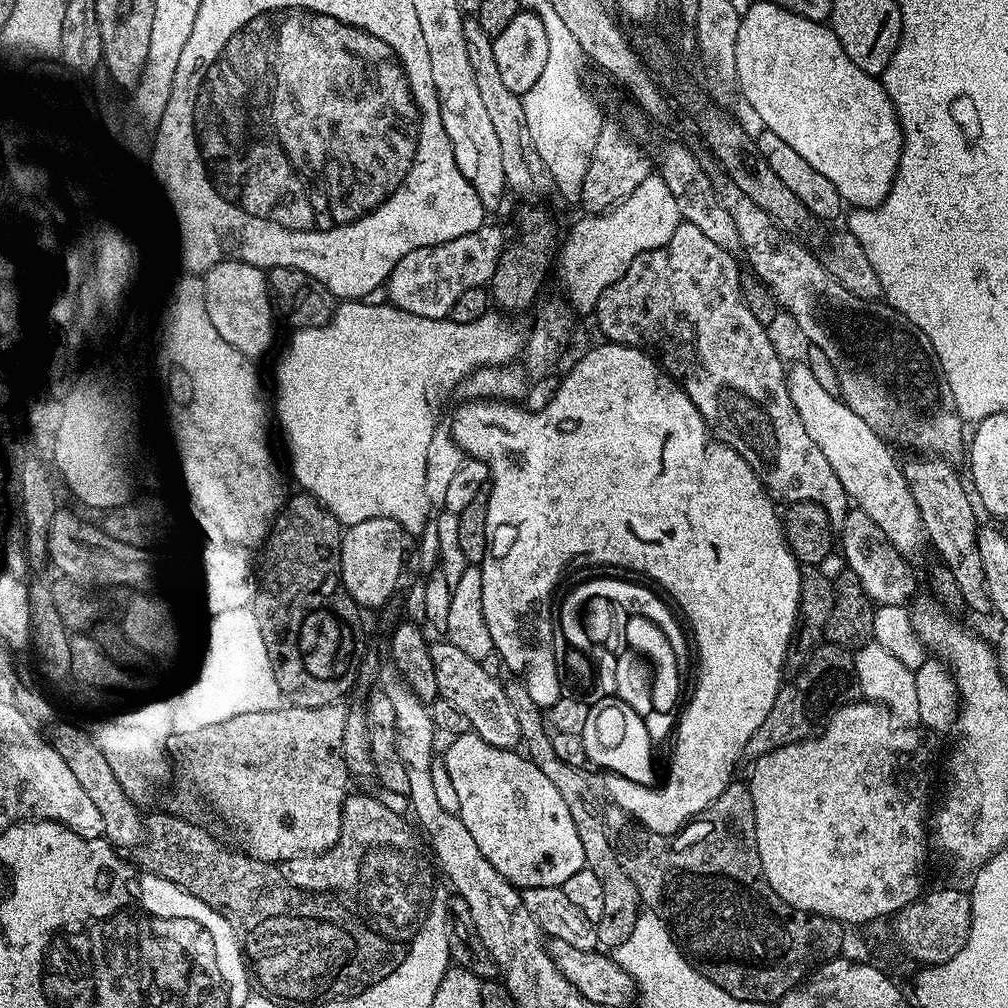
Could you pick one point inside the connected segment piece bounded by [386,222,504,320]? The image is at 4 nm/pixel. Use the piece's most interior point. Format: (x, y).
(428, 282)

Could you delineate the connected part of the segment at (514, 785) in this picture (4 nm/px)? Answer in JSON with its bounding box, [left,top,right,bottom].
[442,731,584,890]

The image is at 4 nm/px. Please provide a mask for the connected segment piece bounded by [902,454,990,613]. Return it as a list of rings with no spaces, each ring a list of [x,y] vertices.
[[[920,454],[920,455],[917,455],[915,458],[912,458],[912,459],[916,459],[916,460],[908,460],[908,461],[907,461],[907,460],[905,459],[905,460],[903,461],[902,467],[903,467],[903,470],[904,470],[904,477],[906,478],[906,482],[908,483],[908,489],[910,490],[910,494],[911,494],[912,497],[914,498],[914,502],[916,503],[916,505],[918,506],[918,510],[920,511],[920,522],[921,522],[921,525],[922,525],[922,527],[923,527],[923,529],[924,529],[924,531],[925,531],[925,533],[926,533],[927,541],[928,541],[930,544],[931,544],[931,542],[932,542],[933,546],[936,547],[937,550],[940,551],[941,554],[945,556],[945,557],[944,557],[944,556],[941,556],[941,557],[943,557],[943,559],[944,559],[945,561],[951,562],[950,567],[951,567],[951,570],[952,570],[952,572],[953,572],[953,574],[954,574],[954,578],[957,579],[957,584],[958,584],[958,586],[961,588],[961,594],[964,596],[965,605],[967,605],[967,607],[968,607],[969,609],[972,607],[973,610],[976,611],[976,612],[984,612],[984,611],[985,611],[985,612],[987,613],[987,612],[989,611],[990,605],[989,605],[989,602],[988,602],[988,592],[987,592],[986,589],[984,588],[984,571],[982,570],[982,558],[981,558],[980,555],[978,554],[978,546],[976,545],[976,533],[977,533],[977,531],[978,531],[978,523],[976,524],[976,512],[977,512],[977,509],[974,507],[974,500],[973,500],[973,497],[970,495],[969,489],[966,487],[966,484],[965,484],[965,488],[966,488],[966,489],[964,489],[964,484],[963,484],[962,481],[960,481],[960,476],[959,476],[959,474],[956,473],[955,470],[952,469],[950,465],[948,465],[948,464],[951,464],[951,463],[949,463],[949,461],[948,461],[947,459],[944,459],[944,458],[937,458],[937,457],[935,457],[935,456],[931,455],[931,454]]]

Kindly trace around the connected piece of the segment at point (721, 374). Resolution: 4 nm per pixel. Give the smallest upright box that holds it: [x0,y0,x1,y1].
[594,222,850,526]

